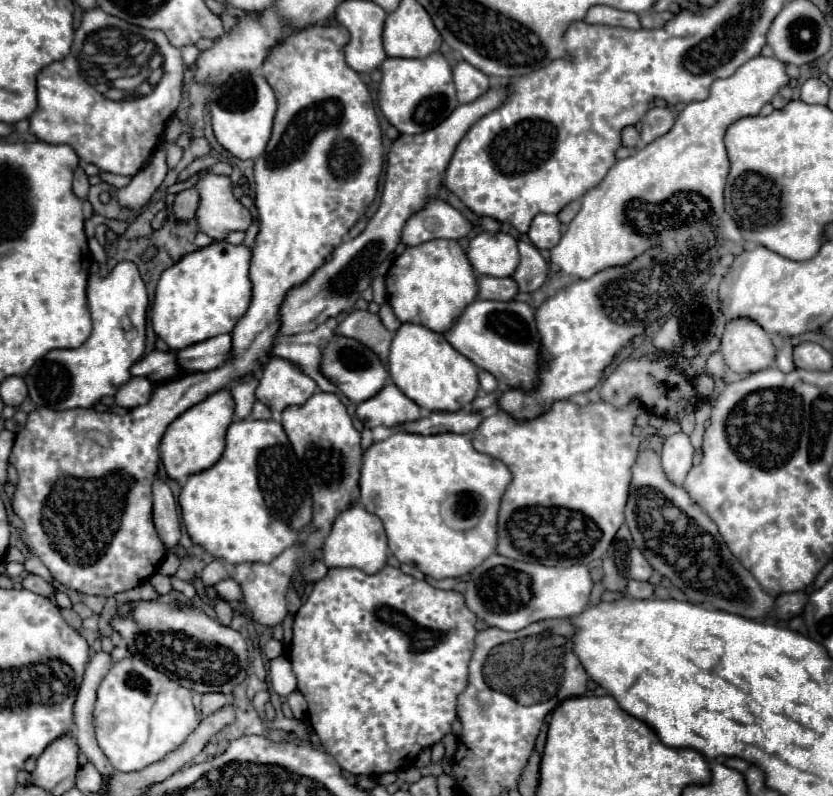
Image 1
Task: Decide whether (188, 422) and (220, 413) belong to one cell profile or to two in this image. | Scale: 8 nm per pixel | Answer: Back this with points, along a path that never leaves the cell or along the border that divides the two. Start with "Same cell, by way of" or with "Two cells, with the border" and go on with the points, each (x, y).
Same cell, by way of (219, 414)

